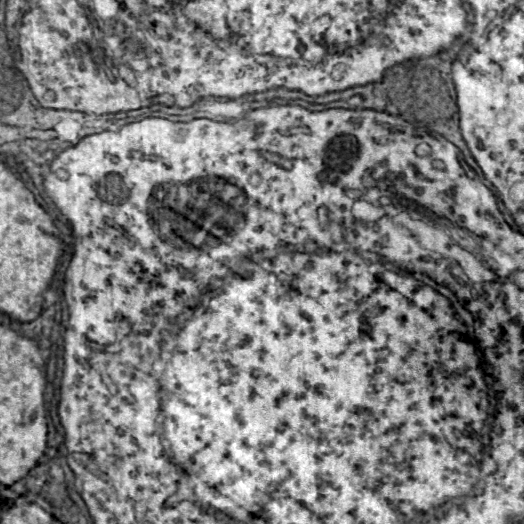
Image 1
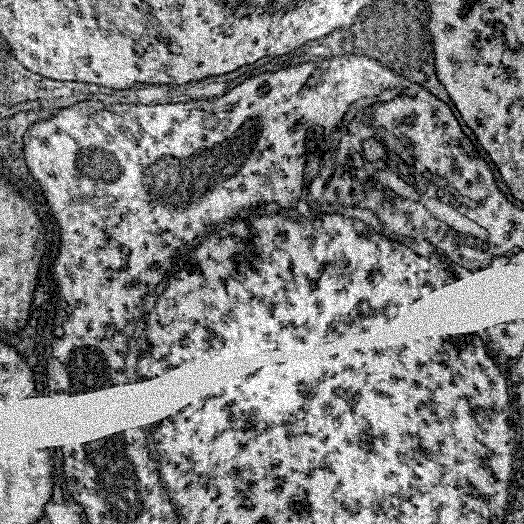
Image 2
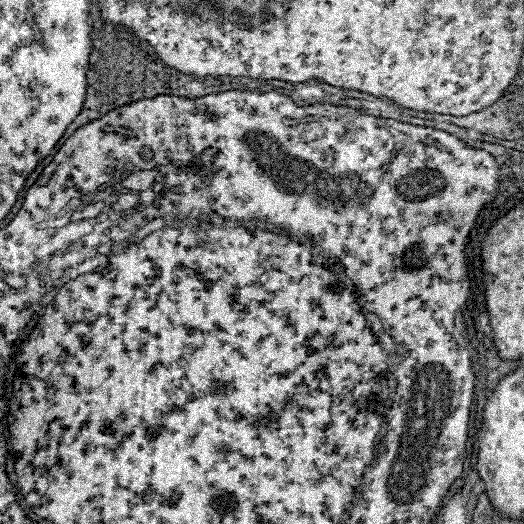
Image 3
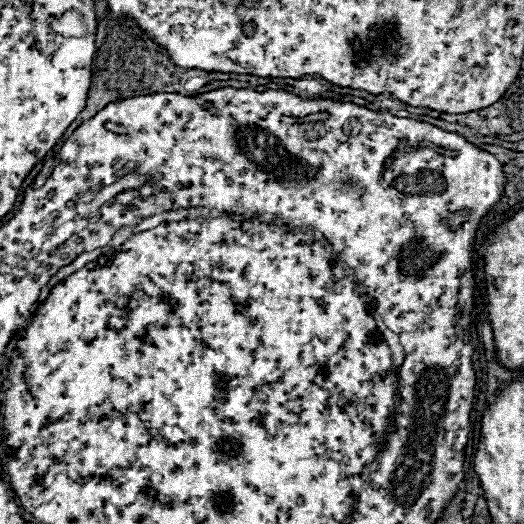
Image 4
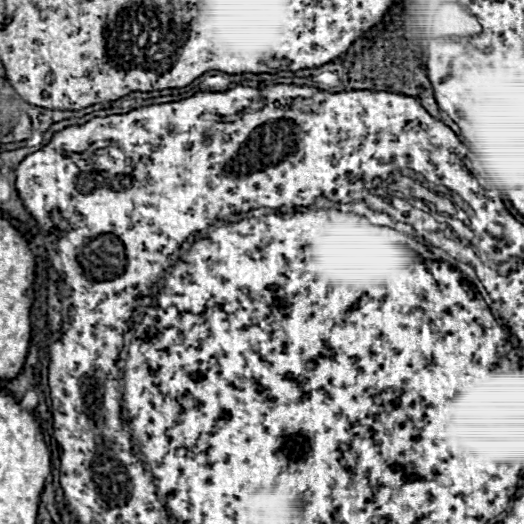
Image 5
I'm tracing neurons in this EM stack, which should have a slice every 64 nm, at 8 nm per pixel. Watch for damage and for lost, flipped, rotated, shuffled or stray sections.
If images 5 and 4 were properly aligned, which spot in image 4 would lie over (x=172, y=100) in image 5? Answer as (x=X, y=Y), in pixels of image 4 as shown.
(x=351, y=100)

